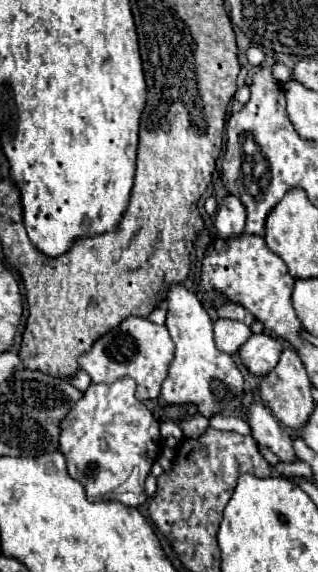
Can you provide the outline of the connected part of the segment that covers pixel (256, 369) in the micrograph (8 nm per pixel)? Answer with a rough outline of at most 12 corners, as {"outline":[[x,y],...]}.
{"outline":[[267,332],[251,334],[239,356],[251,374],[277,366],[283,344]]}

